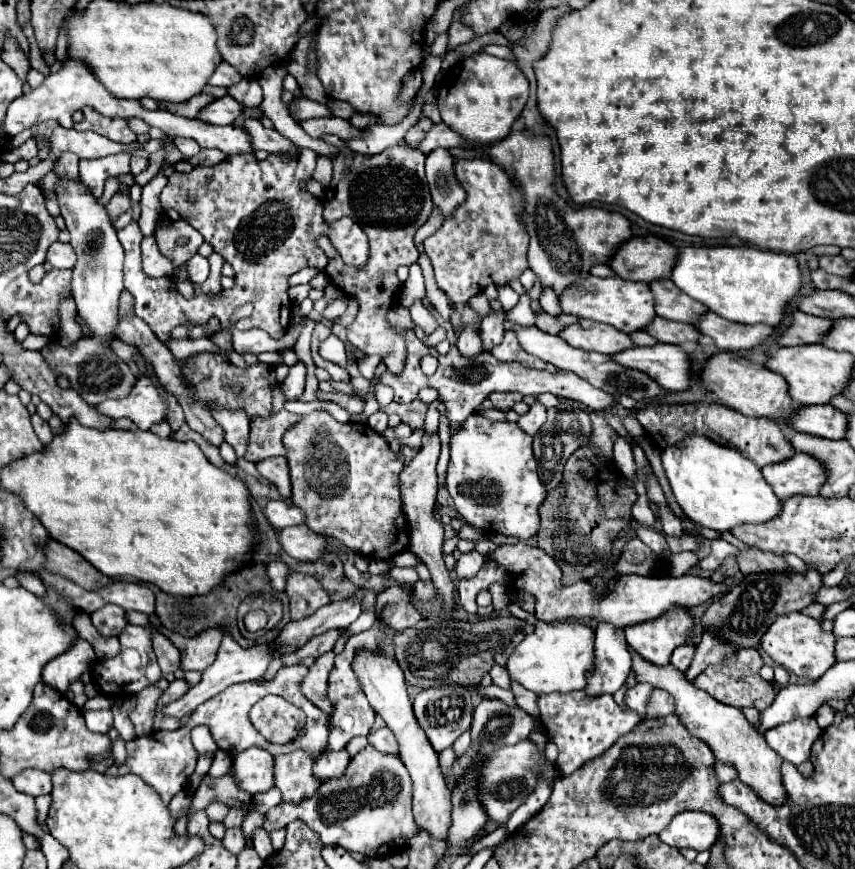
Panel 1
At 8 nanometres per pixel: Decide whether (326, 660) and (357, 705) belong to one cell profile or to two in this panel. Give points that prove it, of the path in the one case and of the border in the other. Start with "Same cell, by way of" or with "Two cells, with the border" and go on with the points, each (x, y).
Two cells, with the border (330, 715), (333, 711), (333, 703), (330, 703), (328, 697), (328, 677), (330, 676), (331, 670), (334, 666), (335, 655)

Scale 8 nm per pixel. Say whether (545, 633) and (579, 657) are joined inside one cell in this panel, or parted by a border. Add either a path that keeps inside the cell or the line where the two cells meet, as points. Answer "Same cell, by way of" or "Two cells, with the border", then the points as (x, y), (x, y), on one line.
Same cell, by way of (559, 656), (580, 661)

